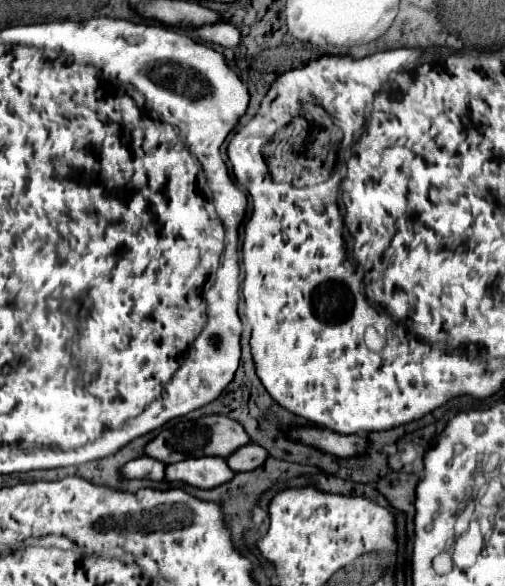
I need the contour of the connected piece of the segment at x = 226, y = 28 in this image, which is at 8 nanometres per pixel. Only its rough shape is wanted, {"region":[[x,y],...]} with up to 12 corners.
{"region":[[227,22],[203,24],[197,34],[235,48],[241,32]]}

